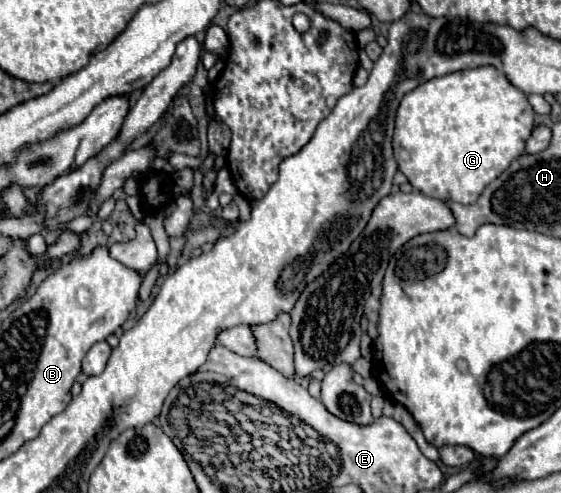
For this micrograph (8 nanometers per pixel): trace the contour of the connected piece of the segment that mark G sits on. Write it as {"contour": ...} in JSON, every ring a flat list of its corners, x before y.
{"contour":[[481,66,459,70,427,80,403,96,395,116,393,154,399,164,399,172,403,172,411,186,421,194,437,200,473,204,481,190,495,180,515,156,523,154,525,142,535,126,533,118,535,112,527,102,525,92,509,84,509,80,495,68]]}

